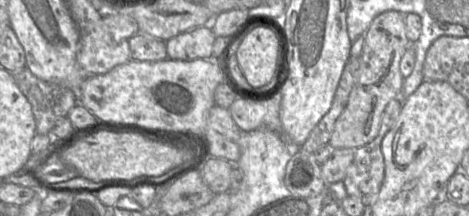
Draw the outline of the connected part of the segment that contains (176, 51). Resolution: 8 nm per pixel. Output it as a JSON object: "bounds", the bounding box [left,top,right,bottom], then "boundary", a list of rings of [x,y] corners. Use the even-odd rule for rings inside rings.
{"bounds":[166,27,216,61],"boundary":[[[198,27],[181,33],[166,43],[167,58],[191,61],[209,58],[216,36],[209,27]]]}

